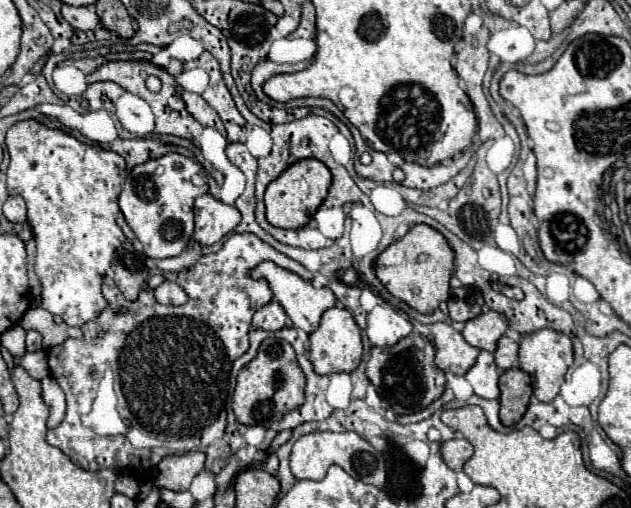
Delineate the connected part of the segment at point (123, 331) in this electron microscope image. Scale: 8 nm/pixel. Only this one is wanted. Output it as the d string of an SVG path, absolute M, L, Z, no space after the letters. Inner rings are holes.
M253 233L231 235L223 243L219 253L203 255L193 267L189 267L189 271L181 271L177 275L177 283L181 283L181 287L189 295L189 301L181 307L163 307L161 303L157 303L153 291L141 291L135 301L129 301L121 295L115 281L111 277L105 277L103 279L103 295L107 299L107 307L97 317L97 321L89 321L89 323L83 325L85 337L81 341L79 339L67 339L63 345L51 347L47 351L51 377L59 383L59 387L63 389L65 399L67 399L65 417L55 429L47 431L47 443L61 449L75 465L79 465L87 471L99 471L99 469L107 469L107 467L115 469L115 467L125 465L125 449L117 449L117 443L115 443L113 437L111 439L109 437L99 439L99 435L95 435L91 429L81 425L81 415L91 411L91 403L95 399L99 379L103 377L103 373L107 369L111 369L115 373L115 391L117 391L117 397L119 397L117 407L119 407L119 413L129 415L127 423L137 423L139 427L151 429L153 437L157 437L161 441L177 441L177 439L189 437L191 449L207 453L205 469L219 473L225 467L227 457L231 455L227 441L223 441L225 401L229 397L231 365L237 357L241 357L249 349L247 333L249 333L249 323L251 323L253 313L273 299L273 291L269 289L269 285L263 279L253 281L247 271L257 267L261 261L267 261L267 259L289 269L289 271L295 271L299 277L303 277L307 281L311 279L311 273L301 263L297 263L297 261L289 259L287 255L275 251L271 245L263 243ZM121 305L125 305L129 309L127 315L117 313ZM93 367L97 369L95 379L89 375L89 371Z

